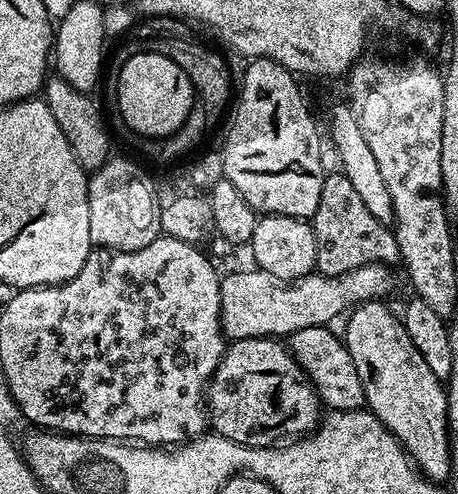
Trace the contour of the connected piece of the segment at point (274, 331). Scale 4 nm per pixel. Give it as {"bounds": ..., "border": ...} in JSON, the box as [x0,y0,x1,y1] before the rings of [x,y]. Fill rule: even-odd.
{"bounds":[220,262,394,340],"border":[[[383,262],[359,265],[338,276],[311,273],[291,282],[261,269],[234,271],[220,280],[221,332],[229,340],[252,337],[289,337],[304,327],[331,324],[336,318],[363,301],[387,298],[394,285],[391,269]]]}

